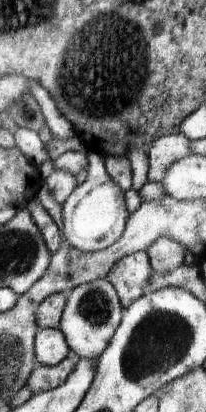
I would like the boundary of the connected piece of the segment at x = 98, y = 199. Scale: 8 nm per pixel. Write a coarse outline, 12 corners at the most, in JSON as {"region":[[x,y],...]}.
{"region":[[105,156],[62,204],[63,240],[95,252],[122,238],[126,192]]}

